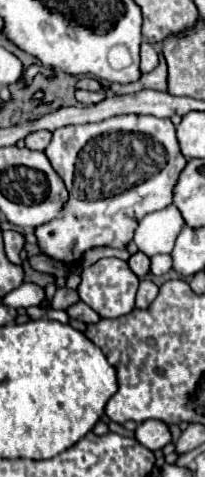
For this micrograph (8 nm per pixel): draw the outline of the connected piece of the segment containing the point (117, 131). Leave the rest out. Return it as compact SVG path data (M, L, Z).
M117 115L99 123L61 127L53 131L53 139L45 149L45 155L57 175L61 175L65 189L69 191L69 203L65 203L65 211L57 219L35 227L35 237L43 255L65 265L77 265L83 255L95 247L127 249L133 241L137 223L147 213L165 209L173 203L173 187L177 185L179 173L187 165L187 159L181 155L175 139L175 125L169 119L159 119L153 115Z

